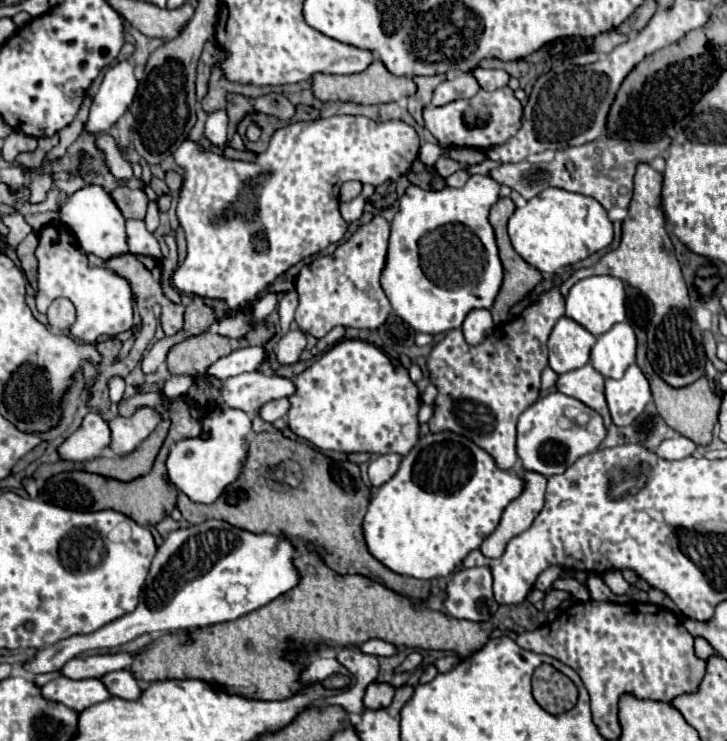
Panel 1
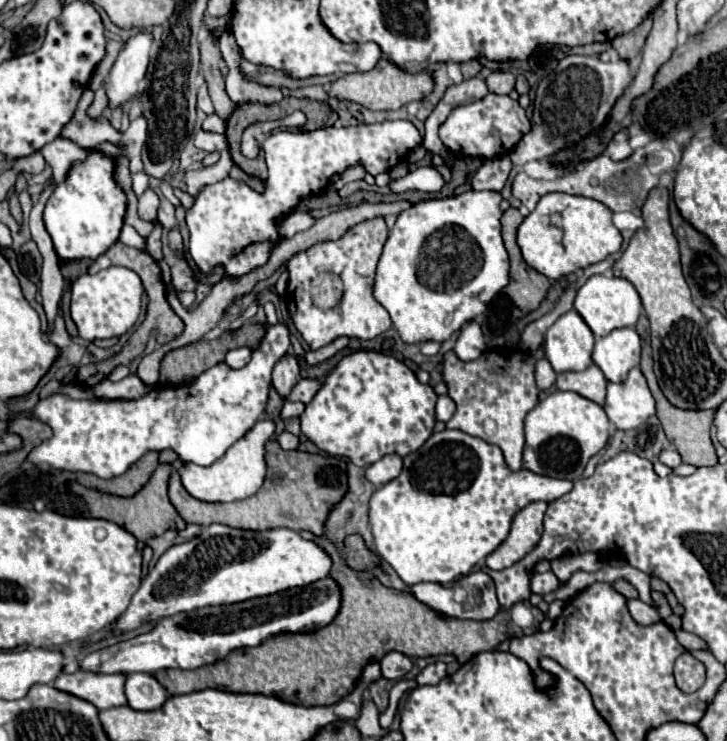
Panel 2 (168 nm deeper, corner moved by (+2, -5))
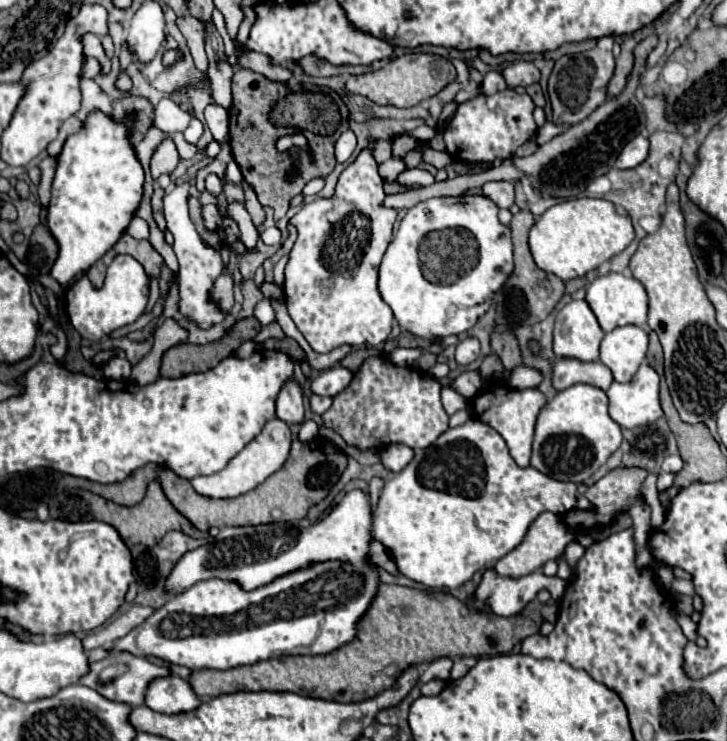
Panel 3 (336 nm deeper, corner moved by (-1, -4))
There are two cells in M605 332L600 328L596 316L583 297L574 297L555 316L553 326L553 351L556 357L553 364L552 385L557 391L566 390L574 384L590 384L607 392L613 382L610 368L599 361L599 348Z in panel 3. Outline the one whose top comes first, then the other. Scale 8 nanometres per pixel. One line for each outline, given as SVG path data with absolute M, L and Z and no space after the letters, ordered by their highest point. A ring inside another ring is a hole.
M574 297L555 316L553 351L556 359L575 358L581 362L599 361L599 348L605 332L583 297Z
M559 358L553 364L552 385L557 391L574 384L590 384L607 392L613 382L610 368L600 361L581 362L575 358Z

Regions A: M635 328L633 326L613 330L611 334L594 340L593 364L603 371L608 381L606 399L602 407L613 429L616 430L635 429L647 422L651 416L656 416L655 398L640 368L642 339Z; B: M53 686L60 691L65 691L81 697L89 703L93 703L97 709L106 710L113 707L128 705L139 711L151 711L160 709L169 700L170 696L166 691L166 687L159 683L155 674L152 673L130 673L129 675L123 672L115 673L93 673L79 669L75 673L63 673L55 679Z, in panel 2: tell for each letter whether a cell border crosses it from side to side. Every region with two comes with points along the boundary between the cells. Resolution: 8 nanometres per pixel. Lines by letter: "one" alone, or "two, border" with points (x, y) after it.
A: two, border (639, 366), (635, 365), (620, 382), (608, 382)
B: two, border (126, 675), (124, 691), (128, 704)

